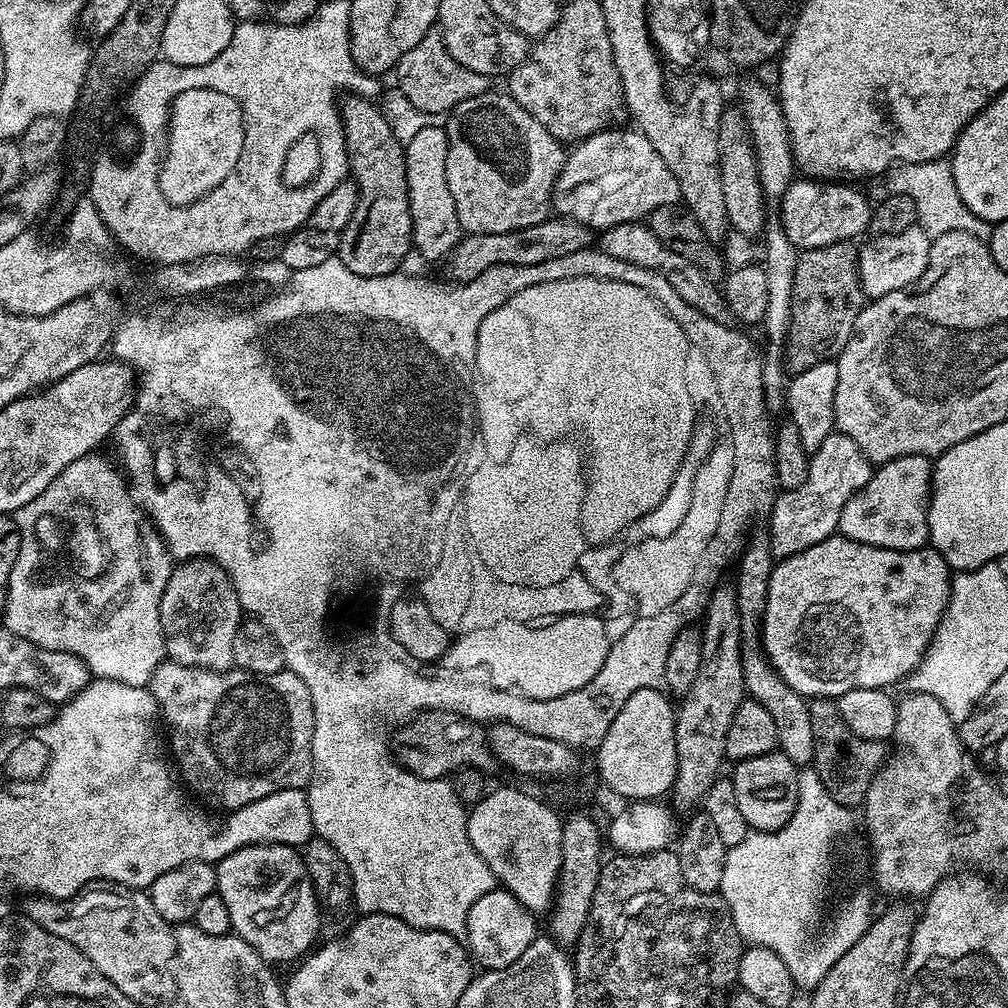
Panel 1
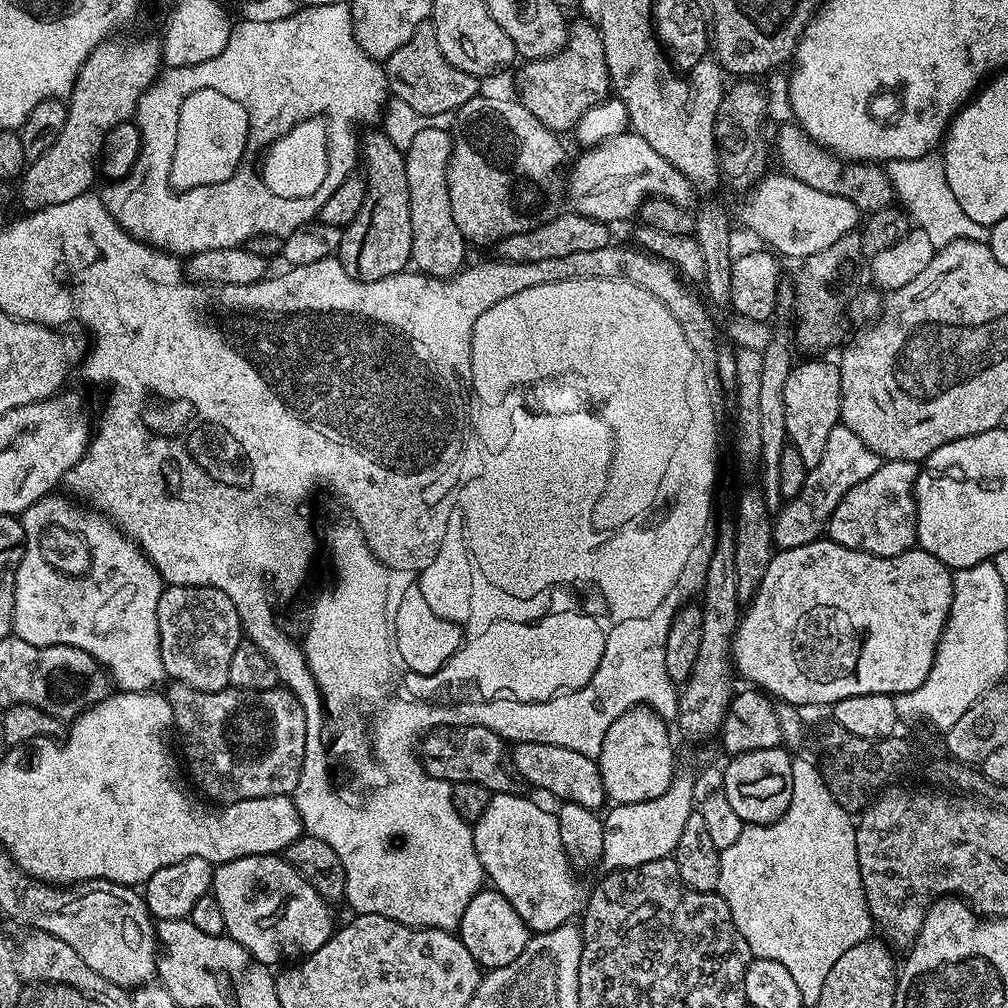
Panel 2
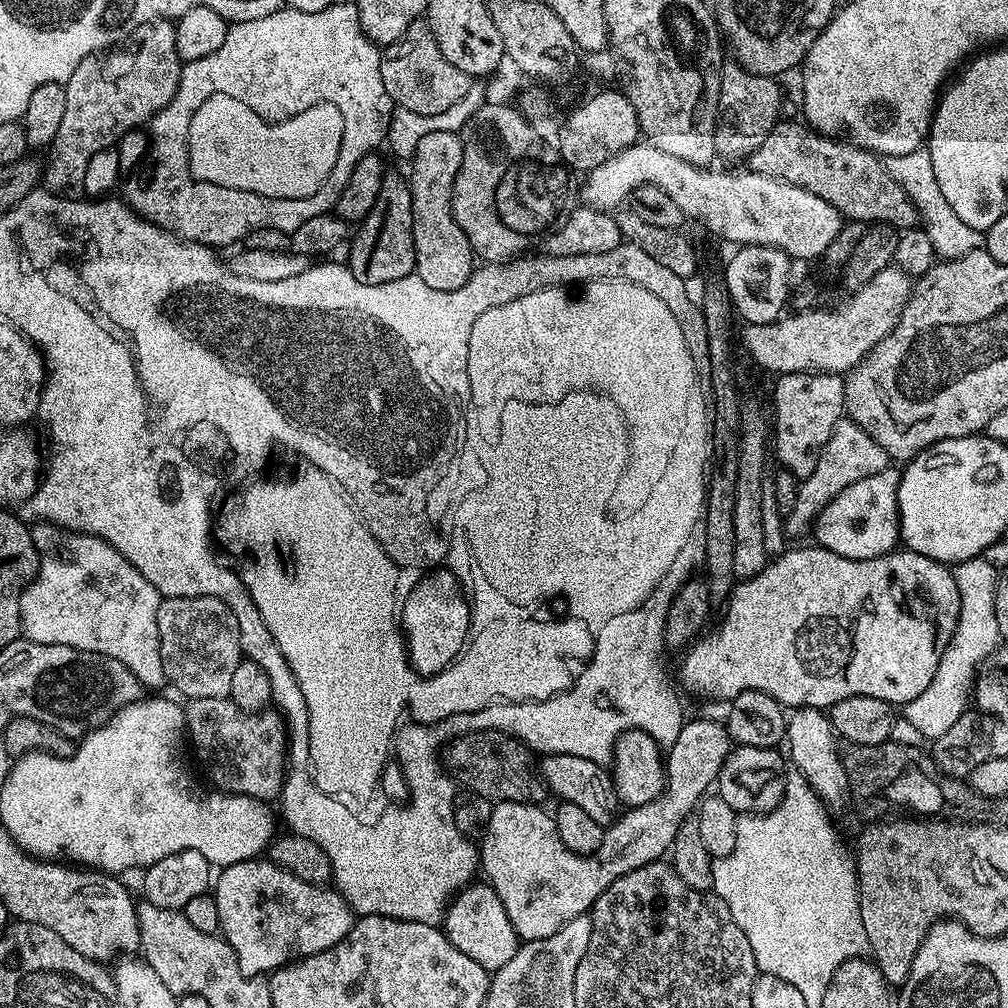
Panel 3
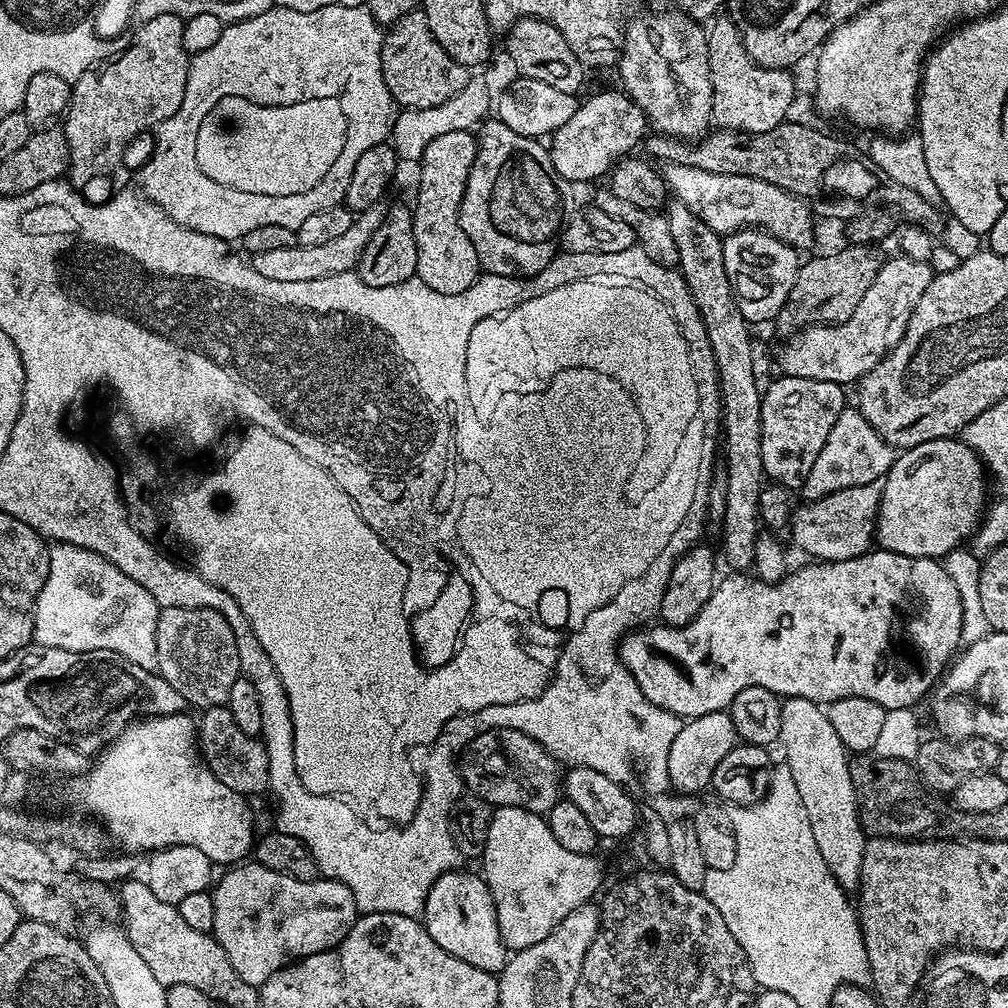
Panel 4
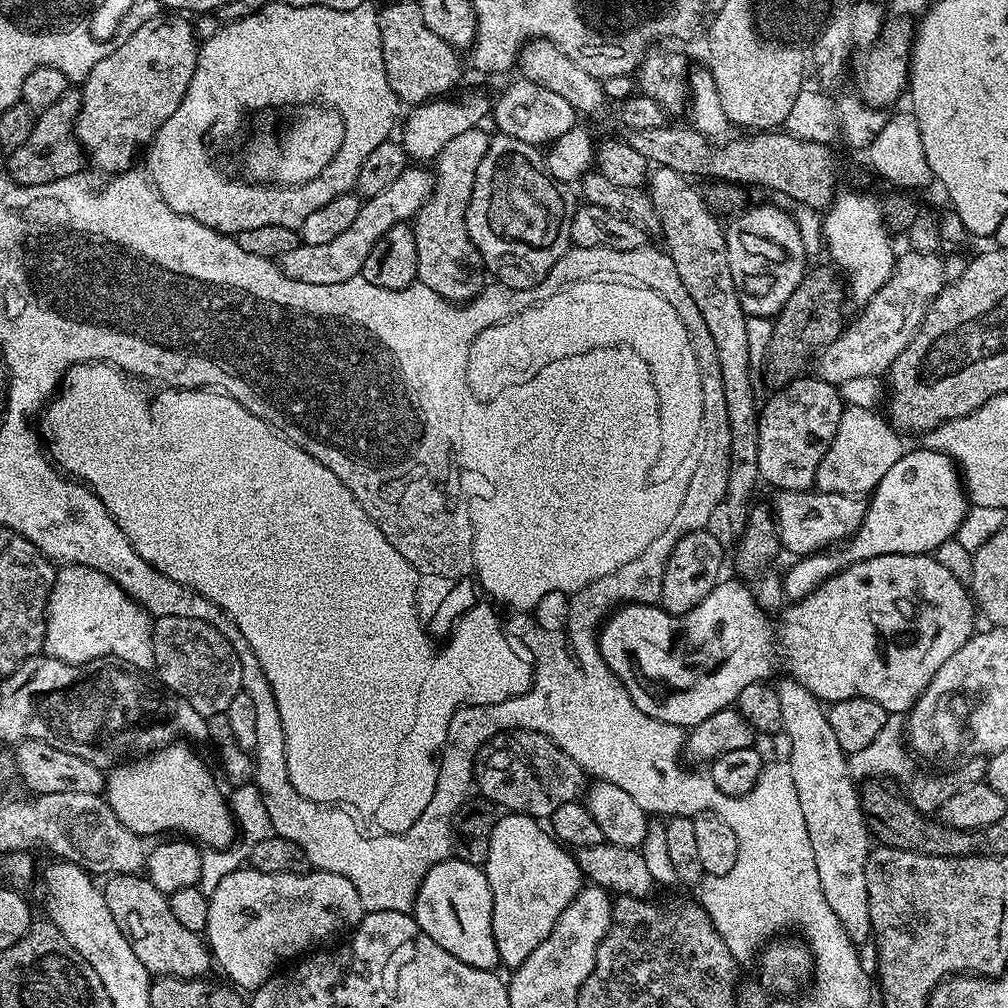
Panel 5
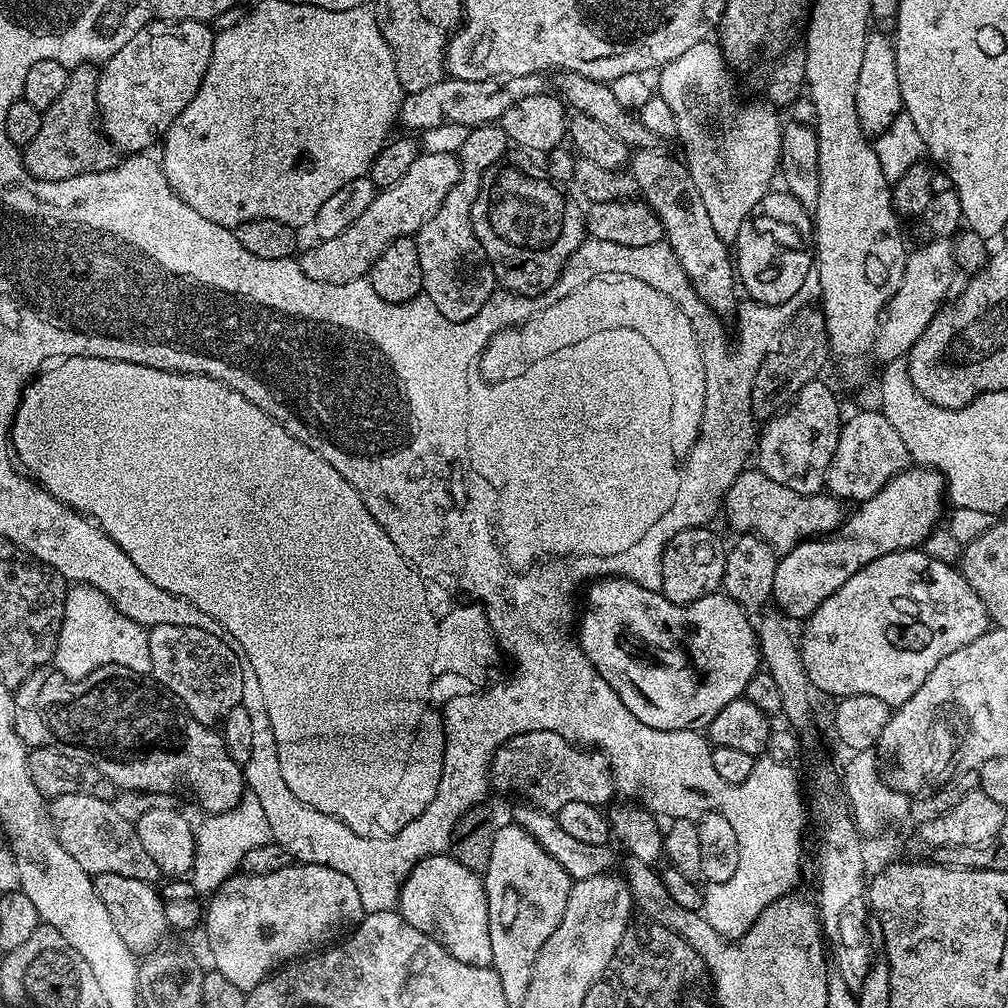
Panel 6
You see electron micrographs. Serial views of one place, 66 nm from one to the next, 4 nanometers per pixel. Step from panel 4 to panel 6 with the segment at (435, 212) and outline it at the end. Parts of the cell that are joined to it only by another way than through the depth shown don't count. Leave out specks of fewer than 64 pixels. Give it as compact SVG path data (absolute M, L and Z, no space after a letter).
M499 123L481 124L473 129L460 148L458 159L460 173L458 182L450 186L450 194L438 206L438 210L420 227L414 239L418 246L418 262L422 262L422 292L438 306L440 313L455 324L474 318L482 306L497 291L496 275L492 263L486 258L472 225L474 198L482 186L487 168L500 162L504 151L510 148L510 141Z

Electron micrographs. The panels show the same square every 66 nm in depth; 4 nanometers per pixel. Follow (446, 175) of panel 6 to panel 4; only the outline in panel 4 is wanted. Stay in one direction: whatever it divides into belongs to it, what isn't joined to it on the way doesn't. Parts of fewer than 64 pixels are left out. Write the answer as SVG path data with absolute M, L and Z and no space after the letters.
M383 207L371 208L359 213L353 219L350 230L334 238L334 242L326 242L326 246L302 246L296 243L294 246L281 246L279 250L266 250L251 257L251 266L262 274L262 278L271 278L274 282L314 282L314 278L351 272L359 265L362 250L366 250L366 242L370 242L374 230L378 230L384 213Z

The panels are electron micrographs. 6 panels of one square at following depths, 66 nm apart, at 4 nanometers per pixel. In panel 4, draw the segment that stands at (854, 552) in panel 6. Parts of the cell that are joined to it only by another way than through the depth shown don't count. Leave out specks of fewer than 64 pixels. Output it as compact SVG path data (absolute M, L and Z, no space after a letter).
M956 438L903 449L882 480L884 494L875 535L879 547L907 556L942 558L963 545L979 528L986 508L984 472L986 476L985 465L976 451Z

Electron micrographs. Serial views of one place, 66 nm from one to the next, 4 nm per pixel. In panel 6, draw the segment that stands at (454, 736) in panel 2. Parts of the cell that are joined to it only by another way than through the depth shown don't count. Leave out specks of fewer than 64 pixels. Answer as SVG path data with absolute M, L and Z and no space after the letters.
M550 730L519 732L495 752L490 765L490 784L500 792L517 792L521 801L533 804L544 812L555 814L569 802L590 802L597 806L614 793L612 767L599 750L571 744L562 734Z

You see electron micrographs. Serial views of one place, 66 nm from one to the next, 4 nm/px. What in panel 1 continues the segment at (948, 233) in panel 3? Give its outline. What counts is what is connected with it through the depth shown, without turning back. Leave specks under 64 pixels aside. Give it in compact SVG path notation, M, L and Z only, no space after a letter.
M941 158L930 162L895 164L889 168L886 179L889 193L908 196L914 202L917 227L920 227L929 239L933 240L950 232L964 232L986 242L992 233L989 221L978 218L962 202L958 188L954 185L952 165L949 161Z

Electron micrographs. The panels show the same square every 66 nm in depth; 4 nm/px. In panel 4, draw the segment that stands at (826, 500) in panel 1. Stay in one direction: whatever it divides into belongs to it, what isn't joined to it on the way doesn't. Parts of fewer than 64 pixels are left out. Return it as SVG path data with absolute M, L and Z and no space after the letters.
M845 406L842 414L838 414L838 419L834 421L830 435L826 437L826 446L822 446L810 474L806 474L802 489L803 499L817 500L826 498L826 494L846 490L850 486L875 484L888 475L893 459L894 449L885 442L882 434L878 434L878 430L874 430L874 426L870 426L870 422L866 422L859 407Z

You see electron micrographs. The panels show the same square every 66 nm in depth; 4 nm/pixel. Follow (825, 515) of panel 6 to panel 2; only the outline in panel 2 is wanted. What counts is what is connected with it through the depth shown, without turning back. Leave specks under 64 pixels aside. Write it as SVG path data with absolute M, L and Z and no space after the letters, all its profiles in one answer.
M886 460L858 486L846 490L842 502L834 506L834 514L830 514L826 529L827 539L838 542L838 546L846 546L850 550L862 550L866 554L875 556L897 556L907 552L916 544L916 473L917 461L914 460Z

